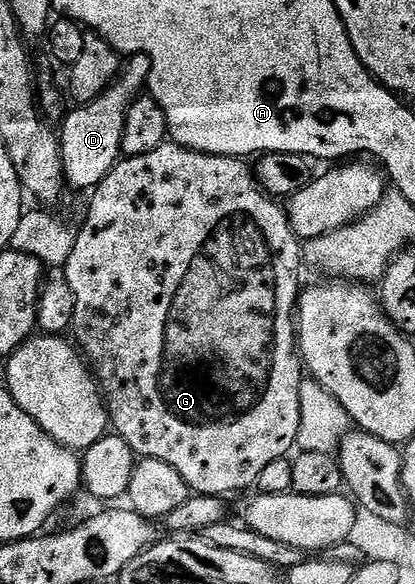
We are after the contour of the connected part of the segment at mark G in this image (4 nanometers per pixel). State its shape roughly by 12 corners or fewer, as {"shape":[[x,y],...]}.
{"shape":[[237,156],[93,189],[111,429],[226,498],[295,451],[304,244]]}

